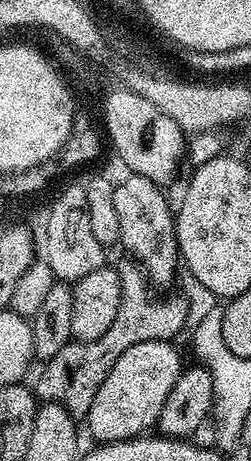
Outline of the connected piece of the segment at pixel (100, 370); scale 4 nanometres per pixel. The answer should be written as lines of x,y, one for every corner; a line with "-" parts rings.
132,259
124,260
115,265
121,288
115,323
111,323
111,327
107,327
107,332
99,335
99,339
68,341
63,351
40,366
41,374
37,377
37,385
35,384
36,396
42,402
54,401
56,405
62,405
75,419
88,418
91,403
95,403
95,395
99,387
103,387
103,379
107,379
111,367
115,367
119,355
123,355
127,347
148,341
172,342
177,339
173,337
180,335
181,328
190,324
189,305
183,298
156,297
153,294
154,286
144,268

